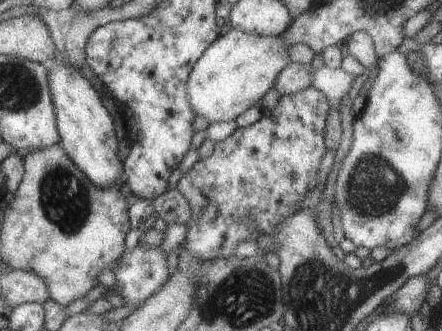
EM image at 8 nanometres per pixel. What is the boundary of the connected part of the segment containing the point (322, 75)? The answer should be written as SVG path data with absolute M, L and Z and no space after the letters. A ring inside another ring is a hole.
M326 65L320 68L313 66L312 85L321 90L333 104L340 102L352 90L355 78L355 74L342 69L331 69Z

